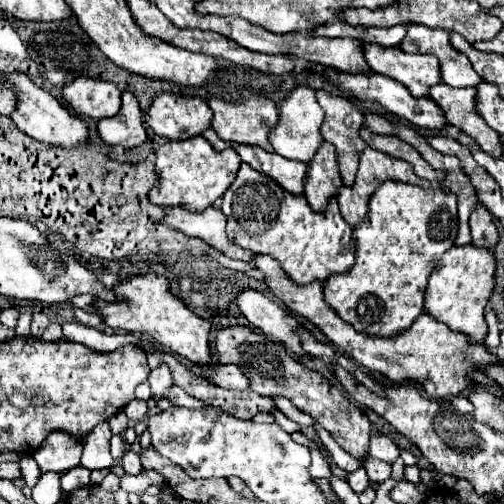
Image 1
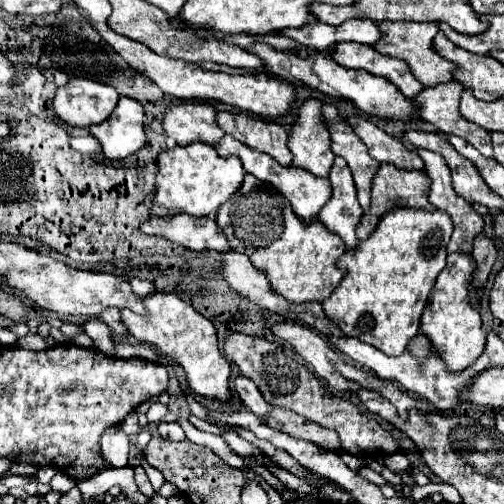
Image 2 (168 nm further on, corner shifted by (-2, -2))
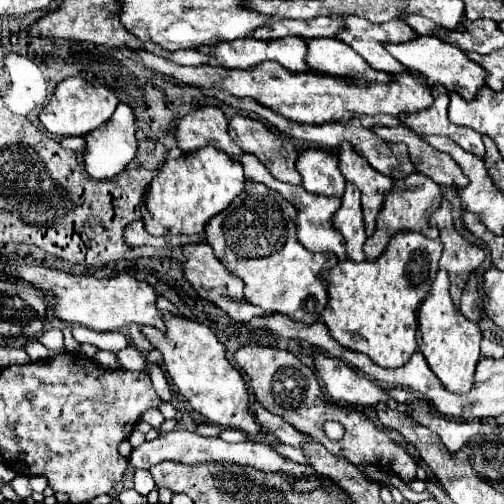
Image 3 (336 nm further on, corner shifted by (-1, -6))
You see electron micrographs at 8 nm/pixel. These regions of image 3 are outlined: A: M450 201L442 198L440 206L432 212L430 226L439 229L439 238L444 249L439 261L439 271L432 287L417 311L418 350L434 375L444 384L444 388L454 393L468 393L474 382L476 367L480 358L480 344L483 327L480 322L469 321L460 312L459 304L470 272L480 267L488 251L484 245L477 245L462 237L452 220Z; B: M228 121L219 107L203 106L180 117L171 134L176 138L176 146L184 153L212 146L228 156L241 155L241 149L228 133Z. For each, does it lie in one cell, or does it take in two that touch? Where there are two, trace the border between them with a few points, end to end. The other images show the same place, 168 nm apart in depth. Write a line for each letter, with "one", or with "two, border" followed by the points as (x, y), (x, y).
A: two, border (439, 268), (442, 267), (448, 273), (450, 282), (448, 292), (453, 302), (458, 306)
B: one

